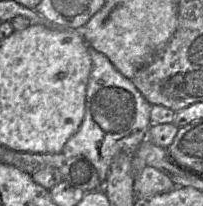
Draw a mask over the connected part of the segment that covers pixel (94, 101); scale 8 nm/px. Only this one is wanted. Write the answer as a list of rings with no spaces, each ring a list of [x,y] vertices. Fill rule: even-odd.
[[[91,46],[88,50],[92,59],[92,70],[86,91],[84,119],[78,131],[66,142],[62,153],[71,157],[86,157],[105,184],[114,156],[120,152],[135,155],[139,145],[147,139],[152,105],[133,82],[115,68],[107,56]]]

